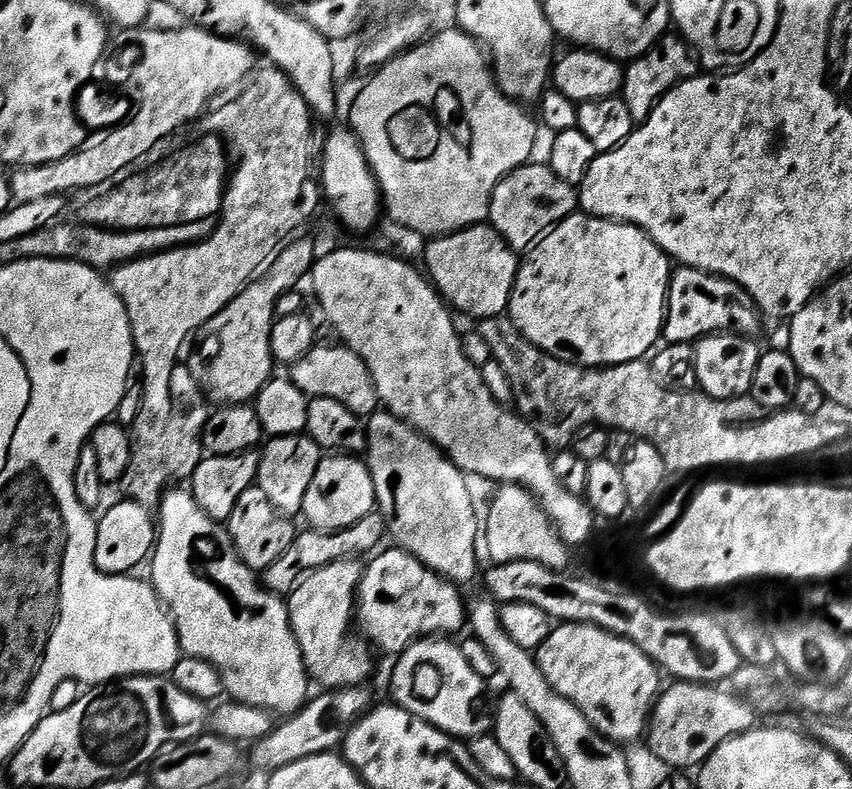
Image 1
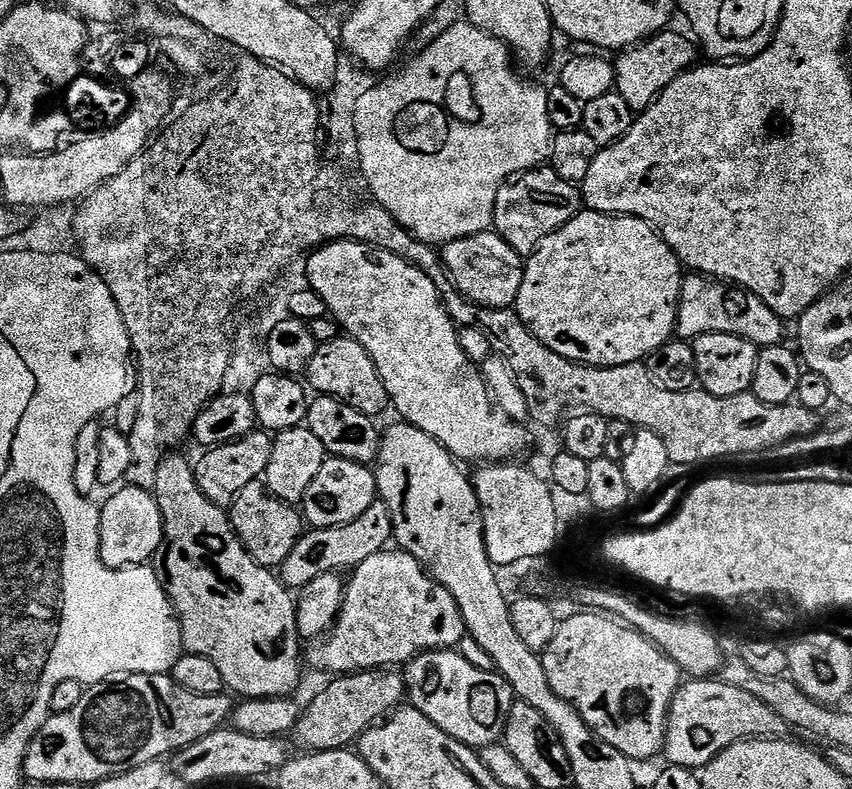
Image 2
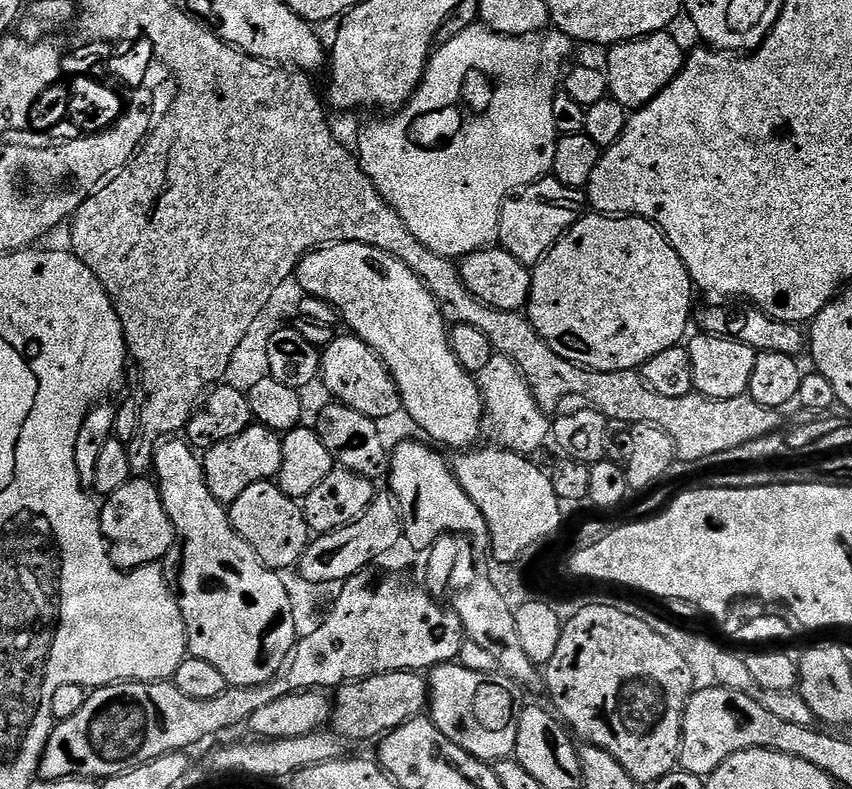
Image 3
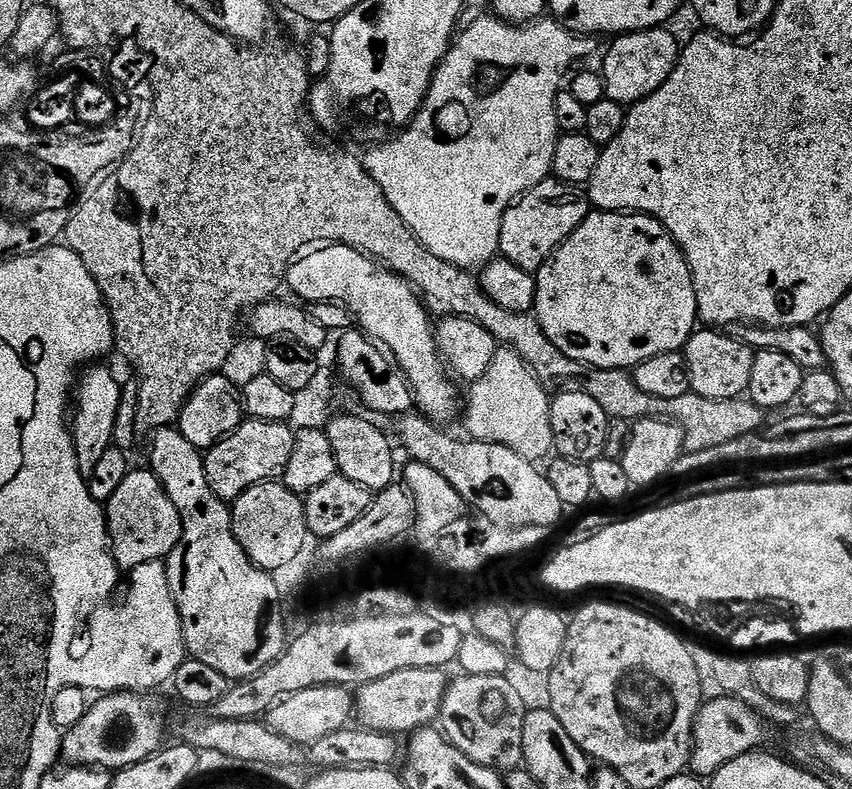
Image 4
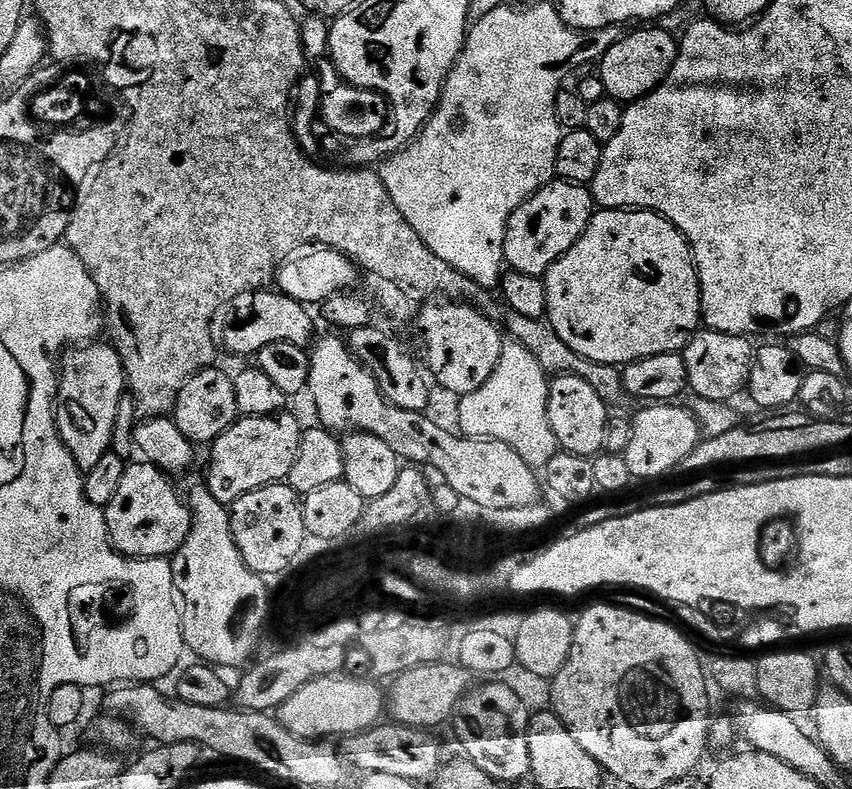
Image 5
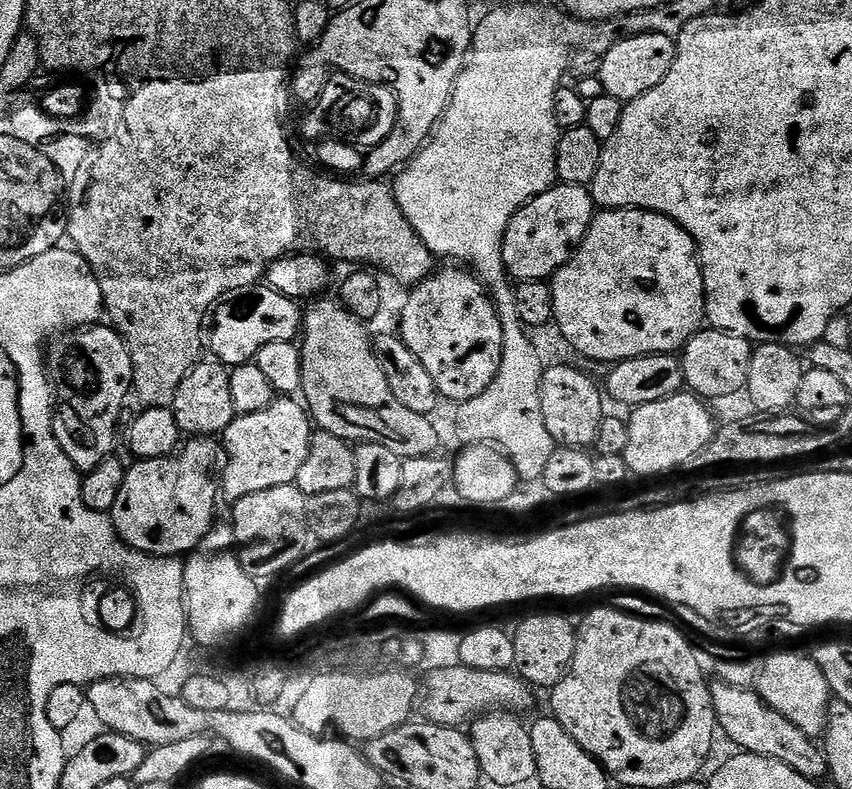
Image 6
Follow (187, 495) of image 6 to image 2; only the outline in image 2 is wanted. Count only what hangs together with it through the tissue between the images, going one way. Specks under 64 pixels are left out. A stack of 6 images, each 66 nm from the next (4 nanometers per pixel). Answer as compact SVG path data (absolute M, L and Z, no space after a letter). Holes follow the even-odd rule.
M120 486L100 508L100 553L106 566L117 570L136 570L156 551L165 547L164 519L155 495L146 488Z

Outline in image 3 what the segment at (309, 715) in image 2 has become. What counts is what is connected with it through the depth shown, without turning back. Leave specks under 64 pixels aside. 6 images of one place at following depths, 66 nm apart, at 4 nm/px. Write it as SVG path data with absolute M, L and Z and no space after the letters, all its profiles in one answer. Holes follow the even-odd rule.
M416 670L383 672L377 676L368 676L364 680L349 680L335 689L334 699L330 704L330 728L348 742L372 739L375 741L421 715L429 700L428 681Z

